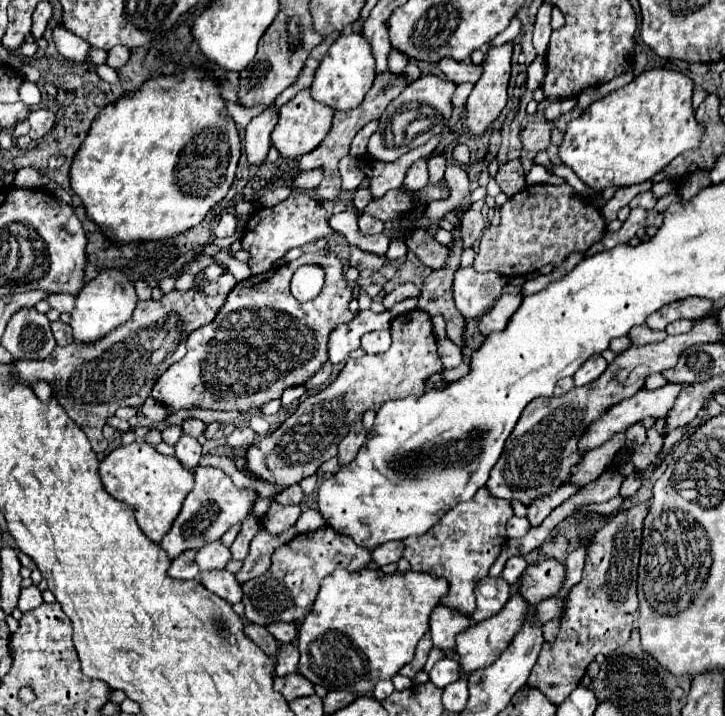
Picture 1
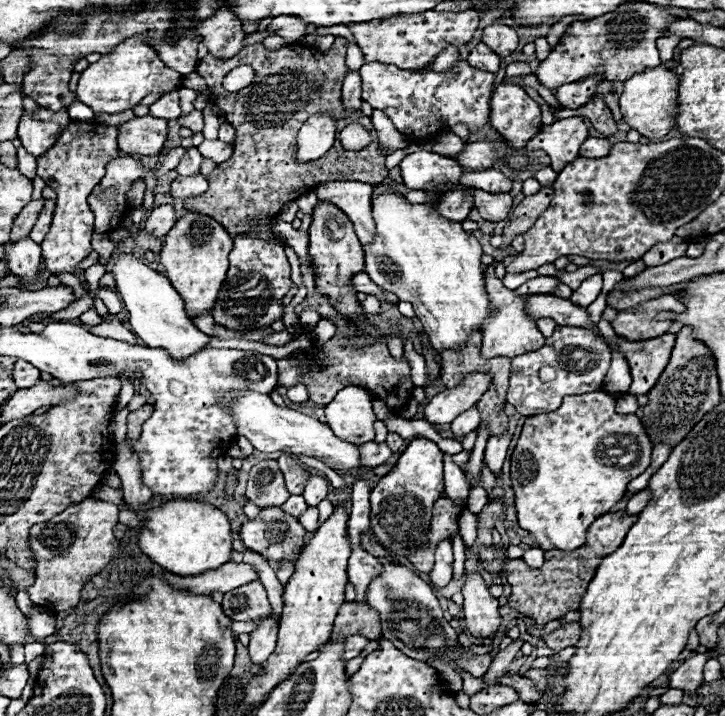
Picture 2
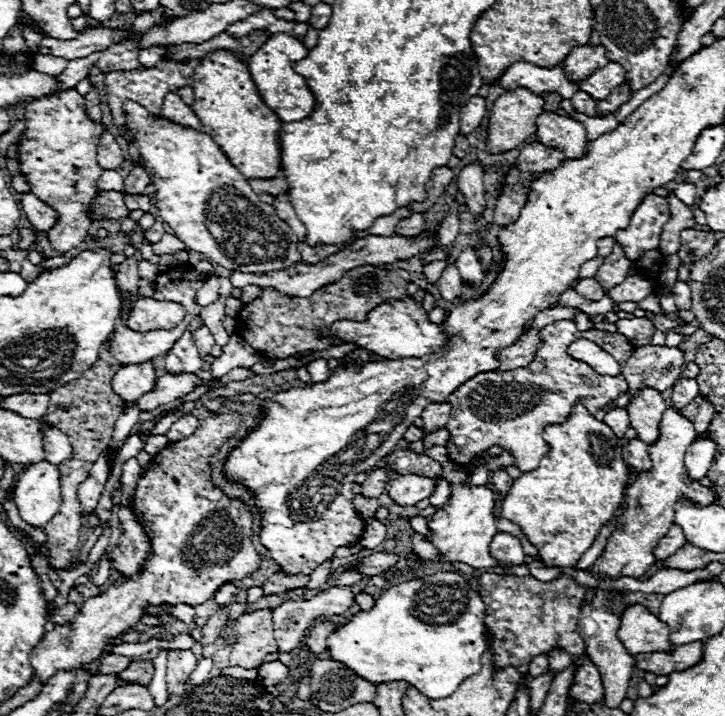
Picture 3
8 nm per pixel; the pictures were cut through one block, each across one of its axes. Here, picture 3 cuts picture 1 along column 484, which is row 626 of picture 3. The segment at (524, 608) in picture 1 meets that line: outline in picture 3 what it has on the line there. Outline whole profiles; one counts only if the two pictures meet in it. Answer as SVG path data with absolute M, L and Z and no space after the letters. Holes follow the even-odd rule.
M630 604L620 614L618 638L632 656L642 652L674 650L674 646L670 646L668 642L668 636L668 626L642 604Z

